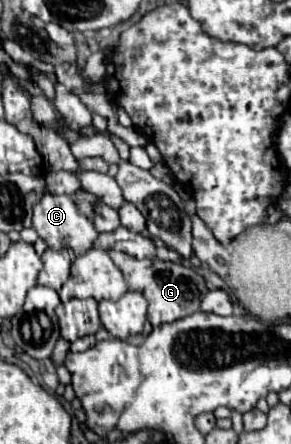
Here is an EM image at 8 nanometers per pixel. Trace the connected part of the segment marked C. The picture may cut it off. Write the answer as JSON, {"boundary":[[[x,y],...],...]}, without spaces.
{"boundary":[[[44,194],[42,200],[34,206],[34,216],[32,216],[32,228],[38,232],[40,238],[46,240],[50,248],[72,248],[76,254],[84,254],[90,250],[92,240],[96,240],[98,232],[94,224],[80,214],[74,198],[64,196],[64,194]]]}

